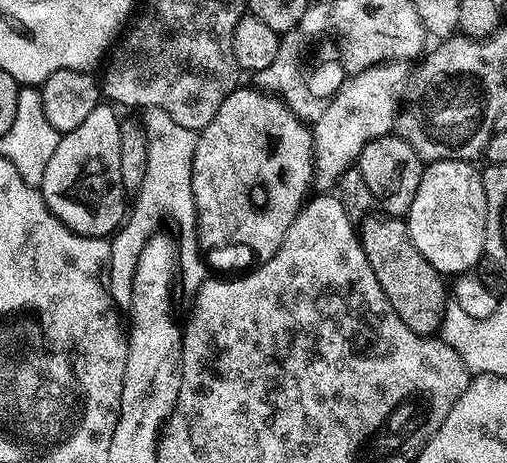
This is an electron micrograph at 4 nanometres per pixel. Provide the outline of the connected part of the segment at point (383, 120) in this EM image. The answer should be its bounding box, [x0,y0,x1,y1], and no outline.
[311,61,410,189]

